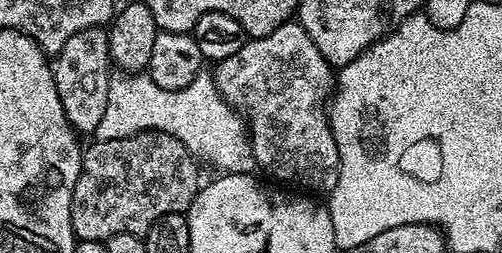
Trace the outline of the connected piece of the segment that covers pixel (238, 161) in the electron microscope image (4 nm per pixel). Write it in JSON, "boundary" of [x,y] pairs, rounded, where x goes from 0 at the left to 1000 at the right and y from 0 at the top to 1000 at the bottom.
{"boundary":[[[291,285],[229,289],[219,312],[219,344],[215,348],[215,415],[207,427],[207,458],[199,470],[199,490],[191,490],[185,542],[193,557],[205,561],[207,553],[253,545],[265,530],[285,530],[291,514],[315,514],[321,530],[343,534],[345,545],[369,569],[375,601],[384,609],[396,644],[408,648],[412,640],[414,652],[428,656],[434,680],[500,684],[506,589],[498,581],[494,502],[482,455],[444,395],[442,368],[436,364],[434,340],[416,289],[394,292],[390,316],[382,316],[382,332],[375,332],[375,348],[359,348],[357,356],[319,348]]]}

